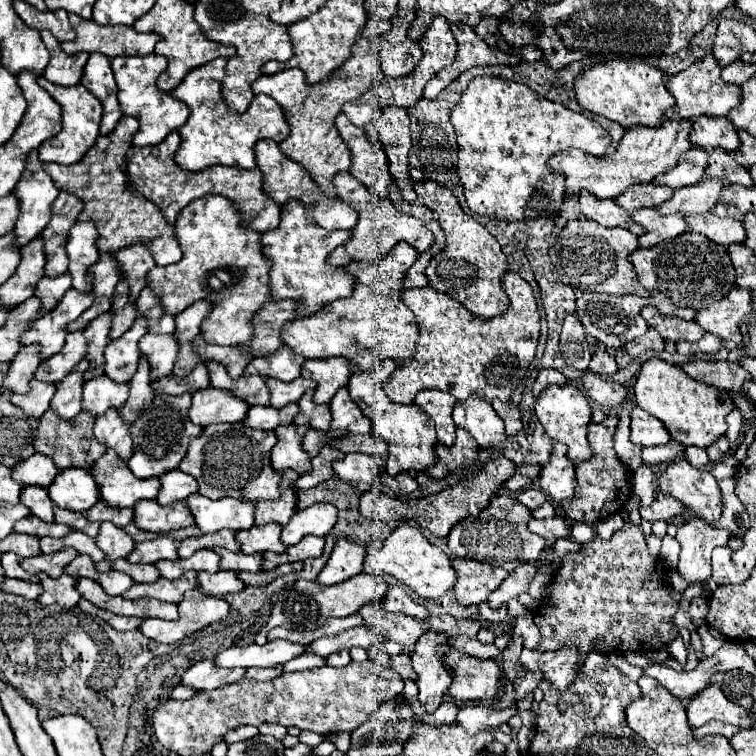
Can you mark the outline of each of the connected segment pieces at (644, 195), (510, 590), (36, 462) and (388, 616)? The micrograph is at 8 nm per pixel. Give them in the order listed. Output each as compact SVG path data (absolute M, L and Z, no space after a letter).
M634 185L630 187L626 193L616 197L616 203L626 209L628 213L632 213L634 209L642 209L642 207L658 207L656 203L664 203L672 197L672 189L662 189L660 185Z
M518 565L508 579L502 581L502 585L488 597L488 605L492 609L498 609L500 605L504 605L510 597L518 597L520 593L526 593L530 587L530 581L536 573L536 567L532 565Z
M40 453L28 457L26 461L14 467L14 479L22 481L24 485L50 487L56 475L58 475L58 467L54 467L52 457L46 457Z
M378 603L364 605L358 611L358 615L364 619L366 629L380 631L384 635L384 639L396 641L408 651L414 651L416 641L424 635L418 629L418 619L412 619L402 613L390 613L386 609L382 609L382 605L378 605Z

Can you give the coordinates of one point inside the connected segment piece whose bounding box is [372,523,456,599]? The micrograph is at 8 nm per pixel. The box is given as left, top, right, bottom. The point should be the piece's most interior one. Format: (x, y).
(407, 555)

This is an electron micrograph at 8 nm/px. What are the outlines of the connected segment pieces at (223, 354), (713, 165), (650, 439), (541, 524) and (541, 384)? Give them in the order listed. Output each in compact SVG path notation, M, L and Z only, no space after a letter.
M198 335L194 339L194 347L196 347L196 351L200 353L200 357L204 361L212 359L212 361L222 363L226 367L226 371L230 373L230 377L234 377L234 379L238 379L244 373L246 365L252 359L248 347L242 347L242 345L238 345L238 347L220 347L220 345L204 341L202 335Z
M712 149L708 155L708 177L722 179L724 183L740 183L744 187L752 187L754 181L750 177L748 169L742 169L732 157L732 153L726 153L726 149Z
M634 407L630 417L632 417L630 439L636 445L640 445L640 447L662 447L670 441L670 433L666 433L666 427L654 415L646 413L644 409Z
M560 517L542 519L542 521L532 519L528 523L528 529L532 533L542 535L542 537L554 537L554 539L558 539L558 537L570 537L570 525L564 519L560 519Z
M542 369L542 371L540 371L540 375L538 375L538 379L536 379L536 383L534 383L534 395L538 397L538 395L540 395L540 391L542 391L546 385L564 385L566 382L566 377L564 377L560 371L556 371L556 369Z

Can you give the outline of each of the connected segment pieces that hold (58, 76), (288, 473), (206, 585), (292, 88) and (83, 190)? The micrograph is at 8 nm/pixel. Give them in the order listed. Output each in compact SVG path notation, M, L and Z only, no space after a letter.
M40 31L40 35L42 35L46 49L50 51L50 63L46 65L42 75L56 85L78 85L82 79L82 73L84 73L88 53L68 55L60 49L60 43L56 41L54 35L50 35L46 31Z
M286 469L282 473L282 495L278 501L258 501L256 505L256 525L266 525L266 523L280 523L286 525L290 517L296 513L296 489L294 481L300 475L294 473L294 469Z
M234 571L200 573L198 581L200 581L200 589L208 595L214 595L214 597L222 597L226 593L238 593L246 587L246 585L242 585L242 581L238 581Z
M370 17L366 23L364 33L360 39L354 43L352 57L332 73L330 79L320 81L320 83L306 83L306 75L300 69L284 69L276 75L262 75L252 83L254 93L266 93L274 101L280 103L286 121L290 125L290 135L280 143L282 151L300 163L304 169L310 171L312 179L318 183L318 187L328 195L336 197L336 189L332 185L332 177L338 171L348 171L352 165L350 159L350 149L344 145L340 133L336 131L334 119L342 111L342 105L346 101L358 99L362 93L370 91L372 87L380 85L384 79L384 73L380 69L378 55L370 49L370 43L376 35L382 35L384 31L390 31L390 21L382 21L376 17Z
M124 115L116 129L110 135L98 137L94 147L84 155L84 159L74 165L58 165L58 163L44 163L46 173L54 179L58 189L66 189L70 193L78 193L78 197L84 201L84 209L78 215L78 219L86 221L92 219L98 227L98 241L96 247L102 251L118 251L132 243L146 243L152 251L152 257L156 265L170 265L178 263L182 257L174 223L168 223L162 209L158 209L154 203L134 203L136 195L128 187L128 175L126 175L126 153L132 145L132 137L138 131L136 117Z

